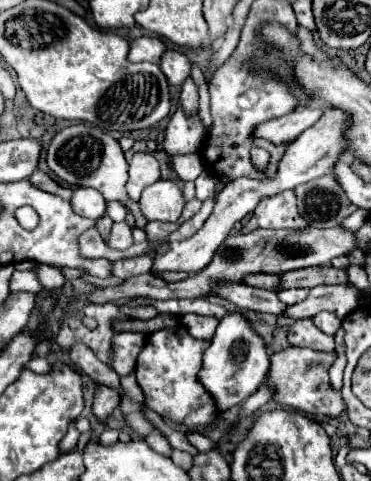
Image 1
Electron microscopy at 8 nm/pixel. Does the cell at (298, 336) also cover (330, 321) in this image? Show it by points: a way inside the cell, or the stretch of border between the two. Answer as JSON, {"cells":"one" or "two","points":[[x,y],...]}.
{"cells":"two","points":[[312,318],[313,324],[315,324],[317,328],[320,328],[326,335],[335,337]]}

